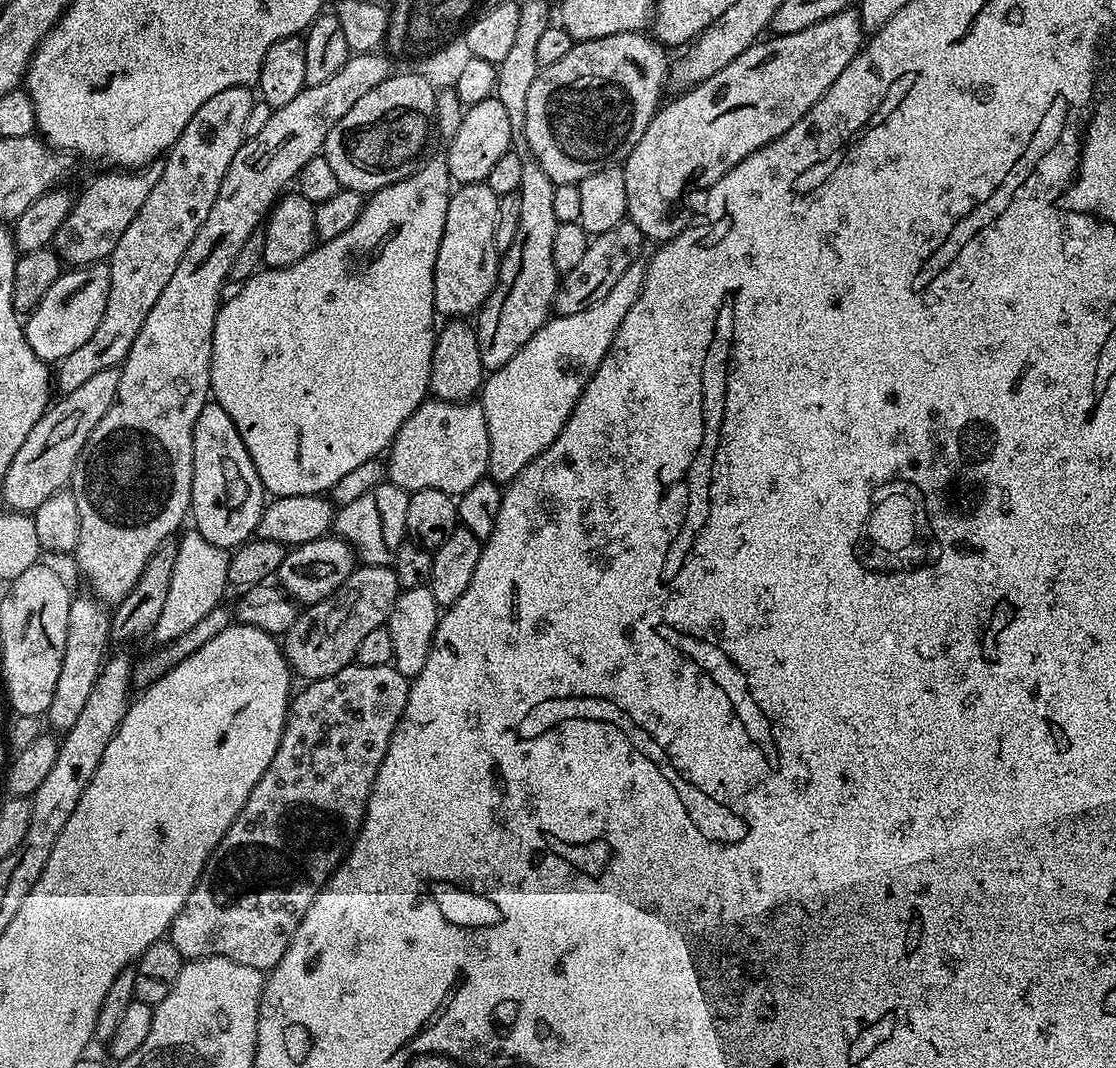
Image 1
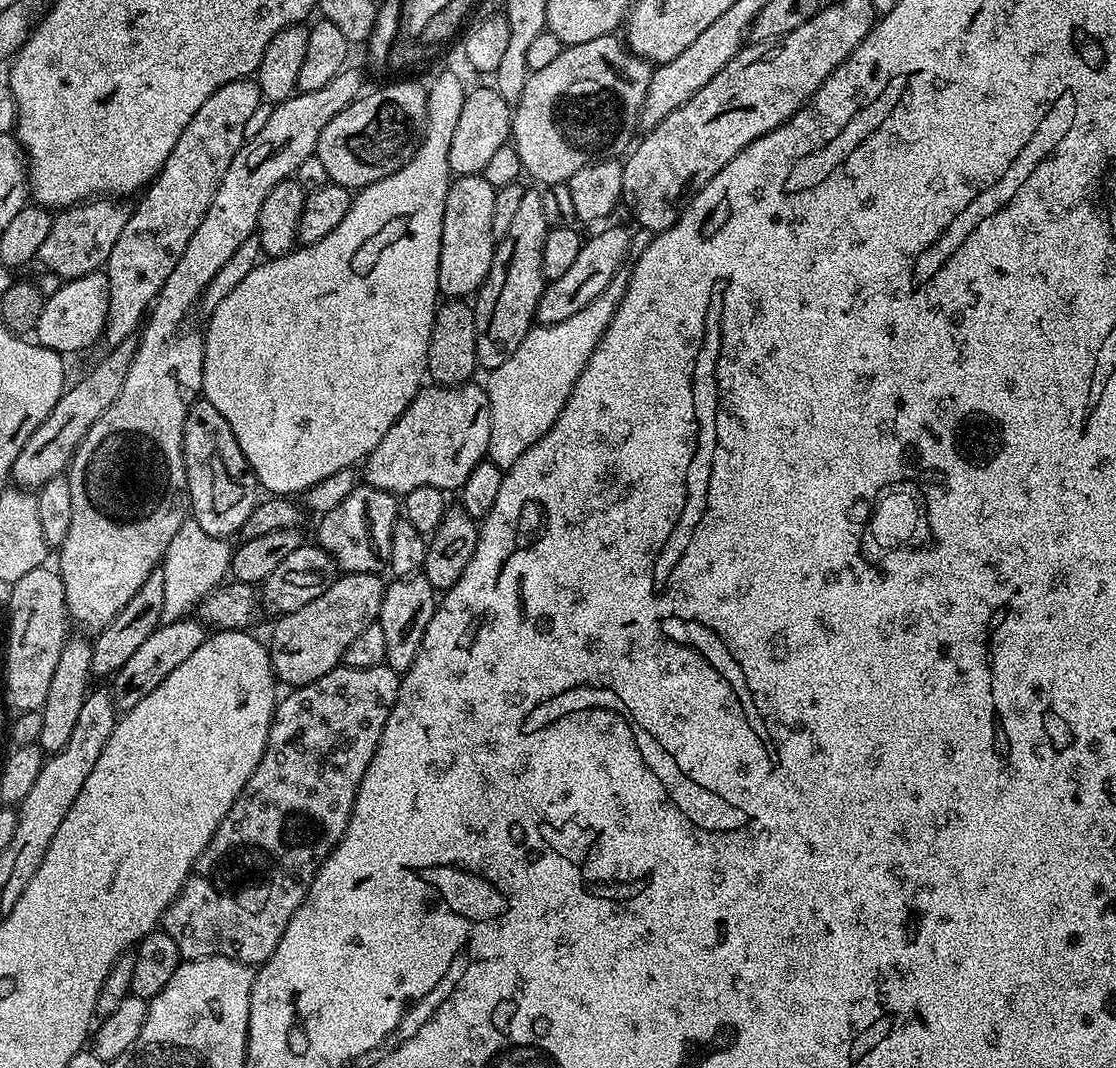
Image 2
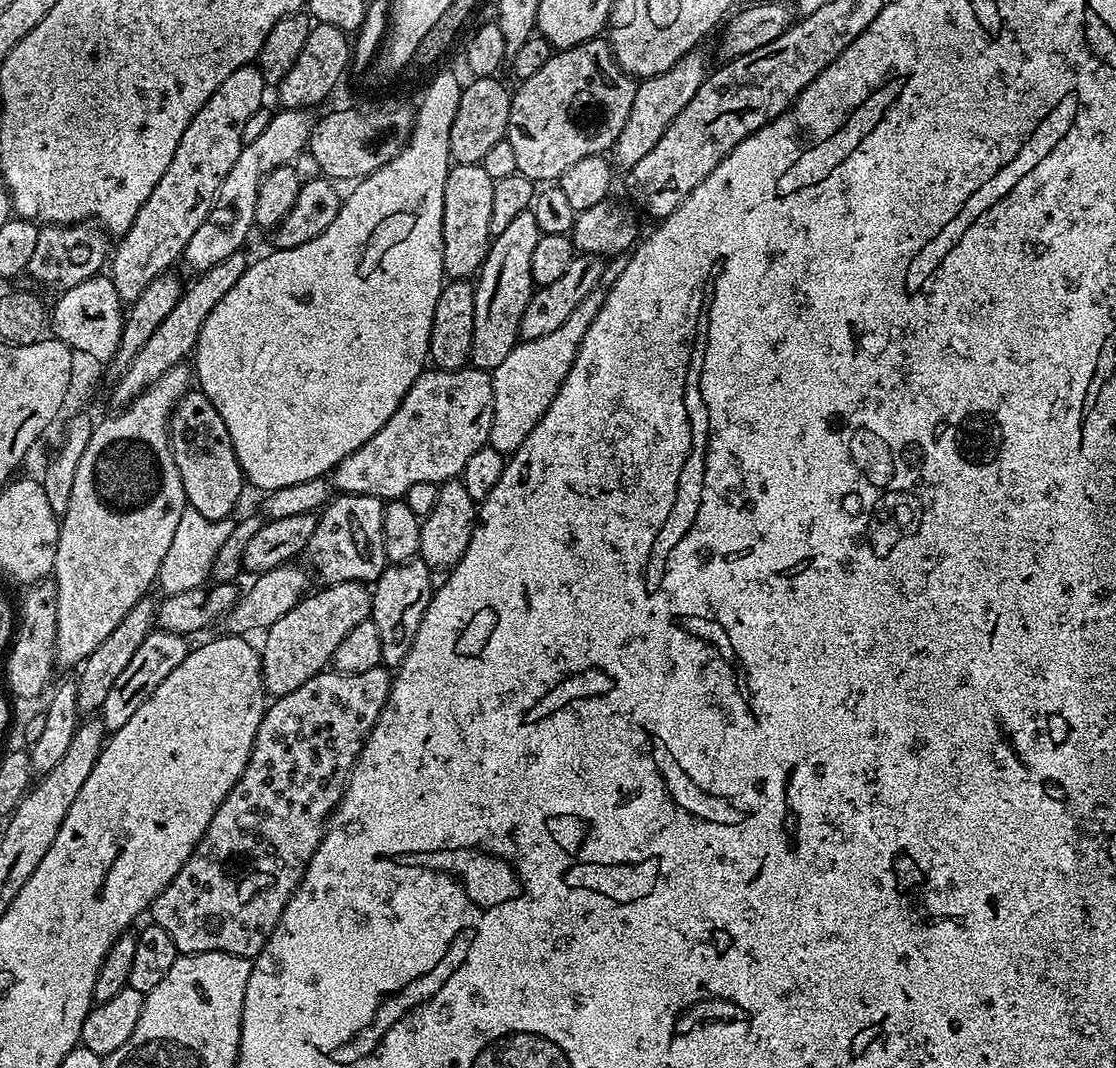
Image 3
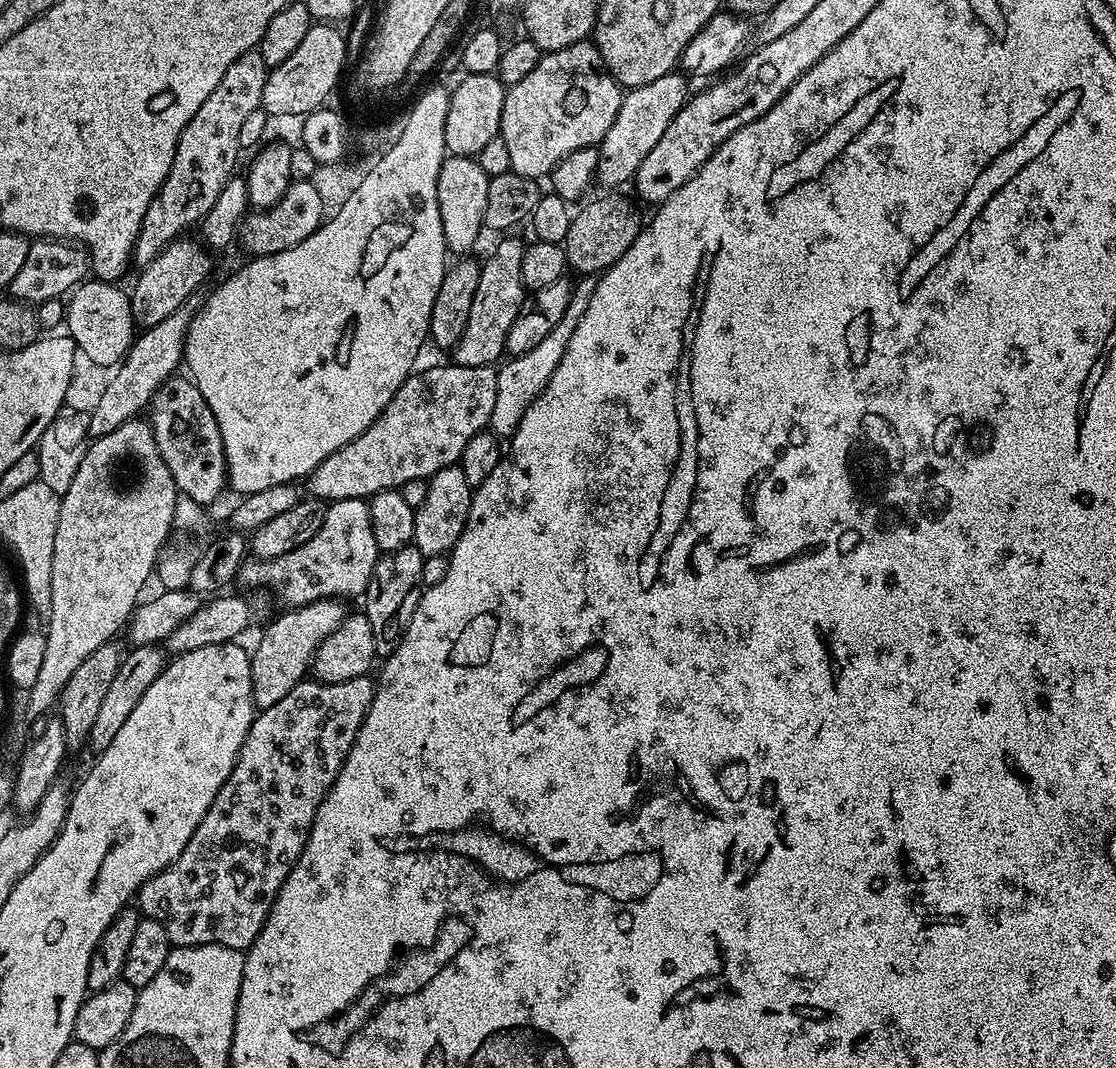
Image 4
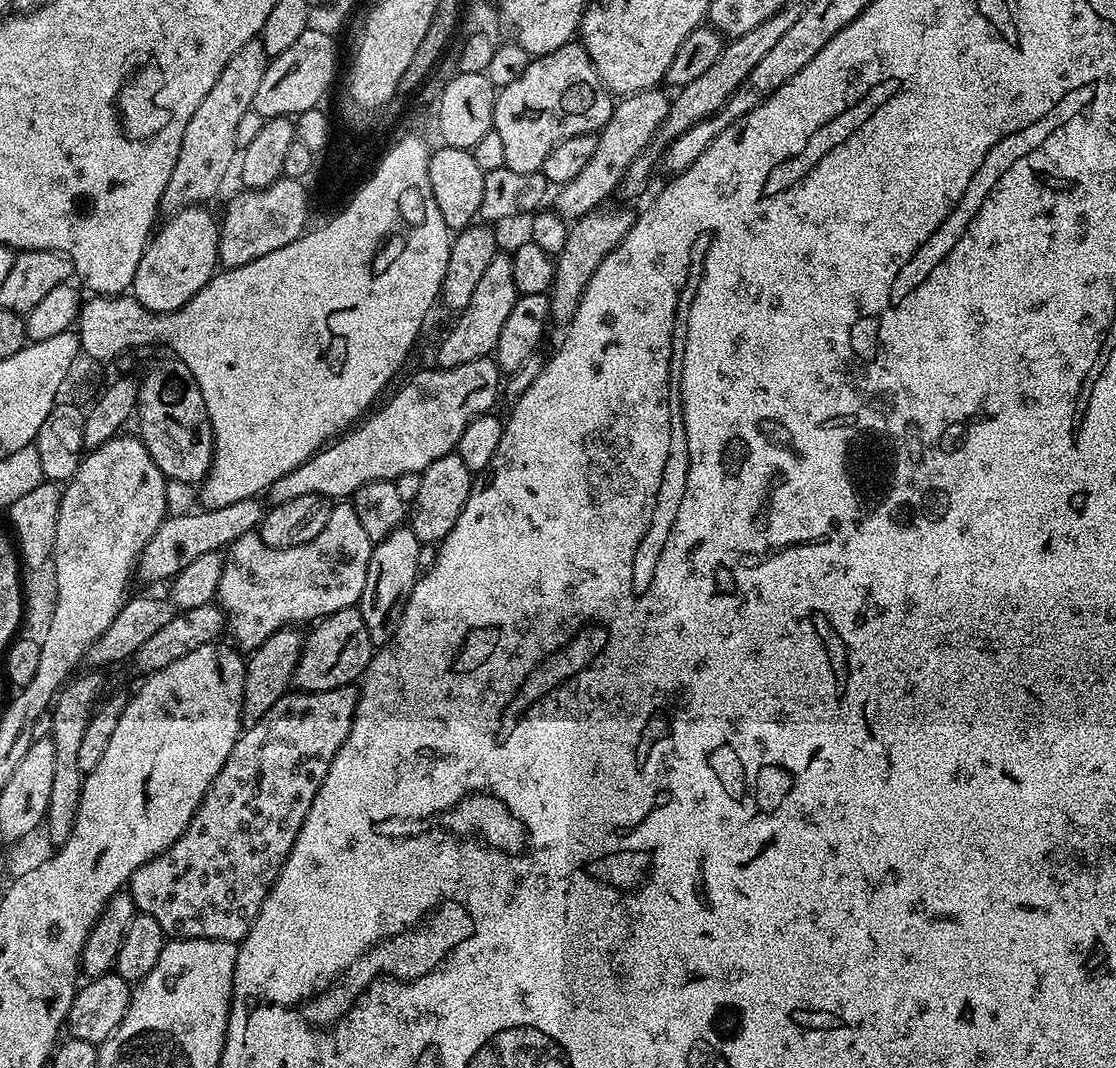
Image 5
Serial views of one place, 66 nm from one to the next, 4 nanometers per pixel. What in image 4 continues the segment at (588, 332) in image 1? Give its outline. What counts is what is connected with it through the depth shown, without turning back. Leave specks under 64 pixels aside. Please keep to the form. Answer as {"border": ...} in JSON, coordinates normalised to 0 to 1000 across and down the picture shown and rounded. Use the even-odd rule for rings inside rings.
{"border":[[[523,260],[520,264],[521,266],[517,265],[513,269],[513,282],[504,301],[500,301],[496,305],[496,309],[493,309],[493,313],[489,313],[489,316],[486,316],[486,320],[482,320],[482,324],[478,324],[478,328],[471,328],[471,331],[453,336],[447,342],[444,350],[446,365],[443,369],[443,388],[439,398],[440,404],[444,404],[445,408],[458,409],[464,395],[468,395],[468,388],[471,388],[471,384],[478,376],[478,373],[482,373],[482,369],[493,358],[496,346],[500,346],[500,339],[504,339],[504,331],[507,331],[511,313],[514,313],[522,294],[525,294],[525,287],[529,287],[530,273],[534,271],[533,261]]]}

